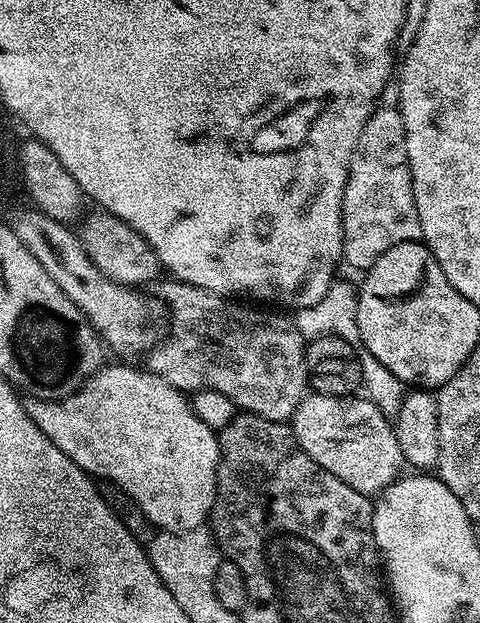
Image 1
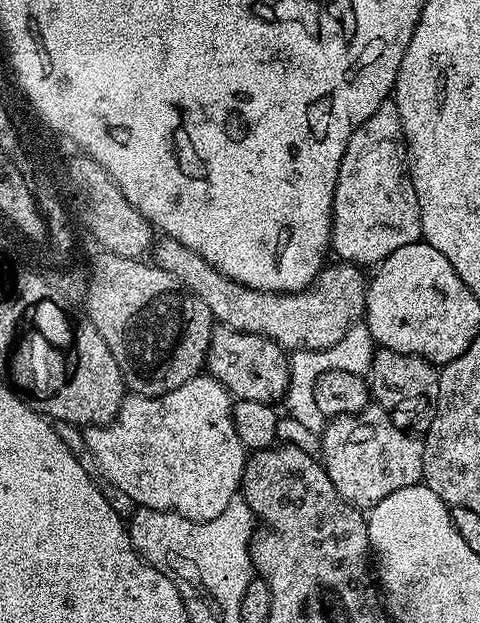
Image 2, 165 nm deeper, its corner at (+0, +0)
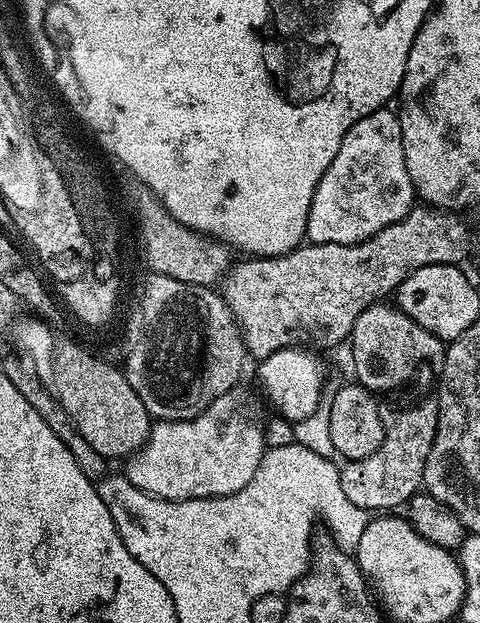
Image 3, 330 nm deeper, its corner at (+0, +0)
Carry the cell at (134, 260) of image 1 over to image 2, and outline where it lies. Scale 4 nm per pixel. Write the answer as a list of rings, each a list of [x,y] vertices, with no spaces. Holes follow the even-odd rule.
[[[164,236],[161,241],[154,248],[155,263],[159,268],[178,278],[184,288],[198,294],[198,298],[206,302],[217,325],[232,328],[235,332],[264,336],[285,350],[305,348],[308,352],[320,354],[325,348],[334,346],[334,342],[338,342],[342,334],[346,334],[346,330],[350,330],[350,326],[363,317],[368,286],[366,276],[360,273],[363,271],[357,265],[329,263],[320,269],[316,283],[301,292],[263,292],[226,278],[226,274],[194,254],[190,246],[182,246],[182,242],[169,236]]]

